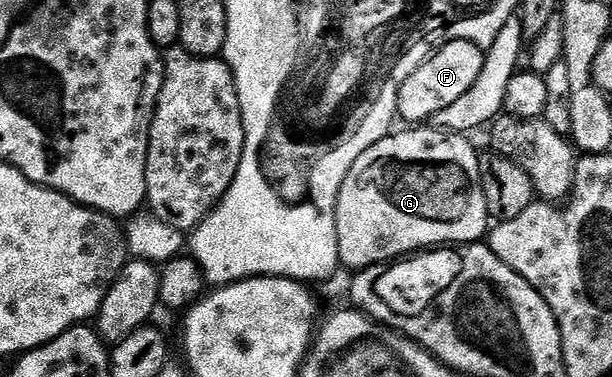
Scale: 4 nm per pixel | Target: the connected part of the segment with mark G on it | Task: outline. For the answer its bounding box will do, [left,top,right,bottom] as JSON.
[335,129,489,273]

